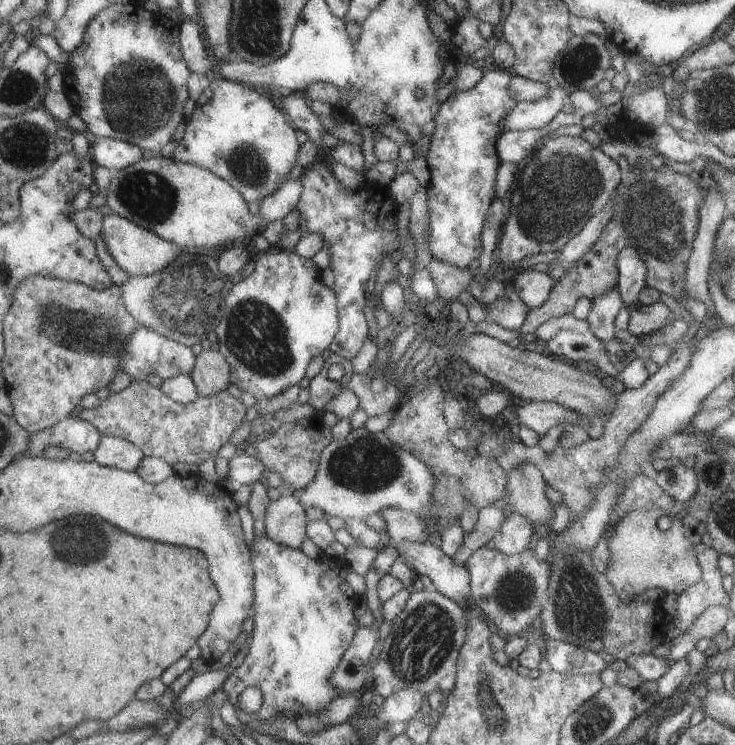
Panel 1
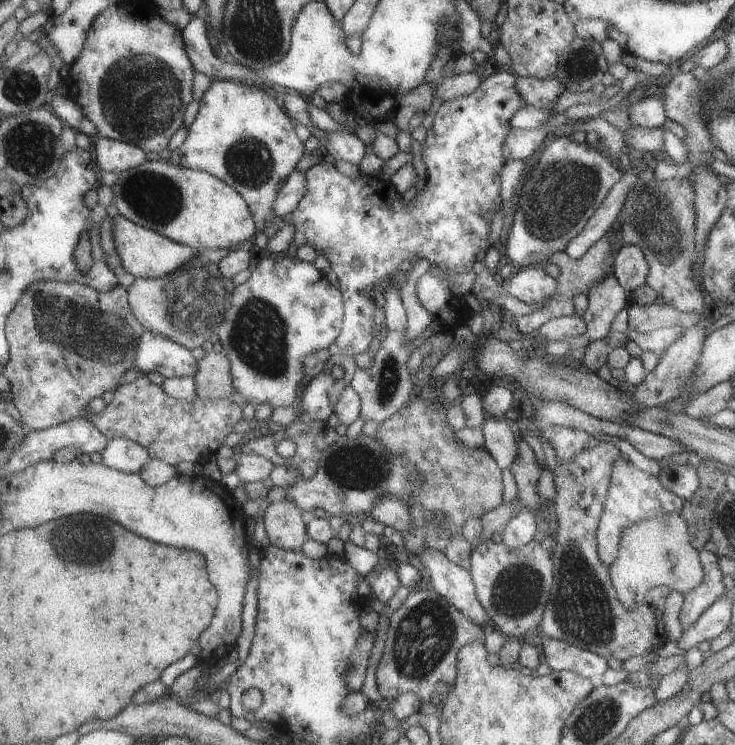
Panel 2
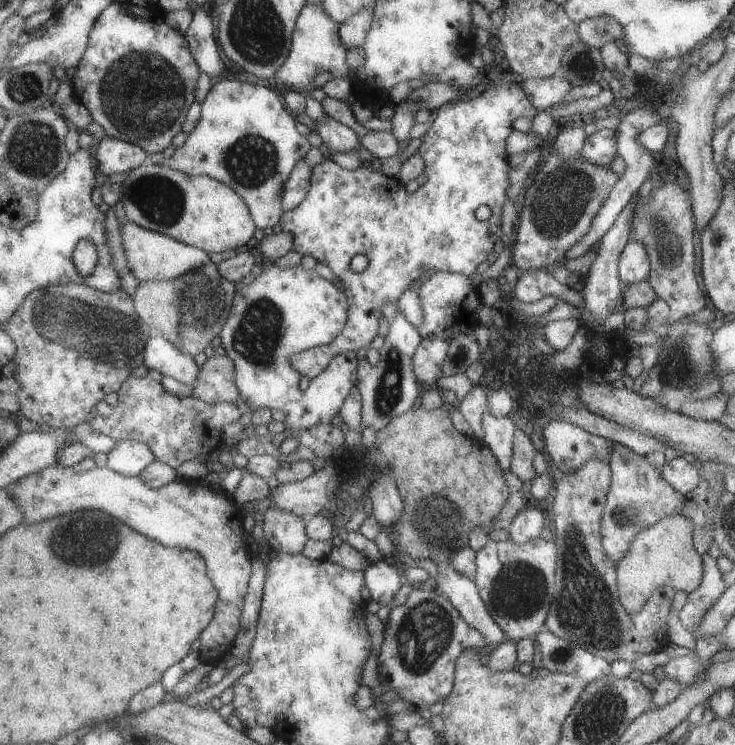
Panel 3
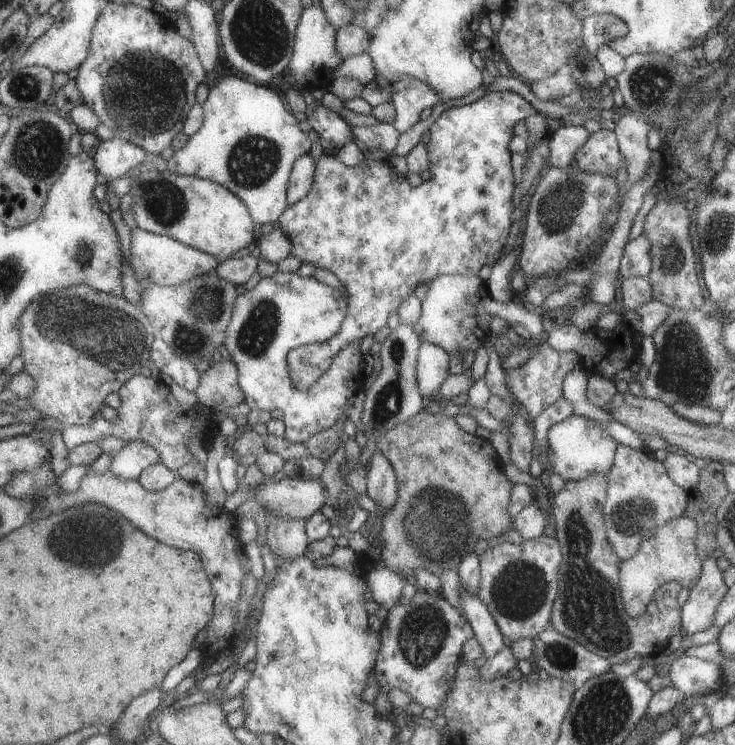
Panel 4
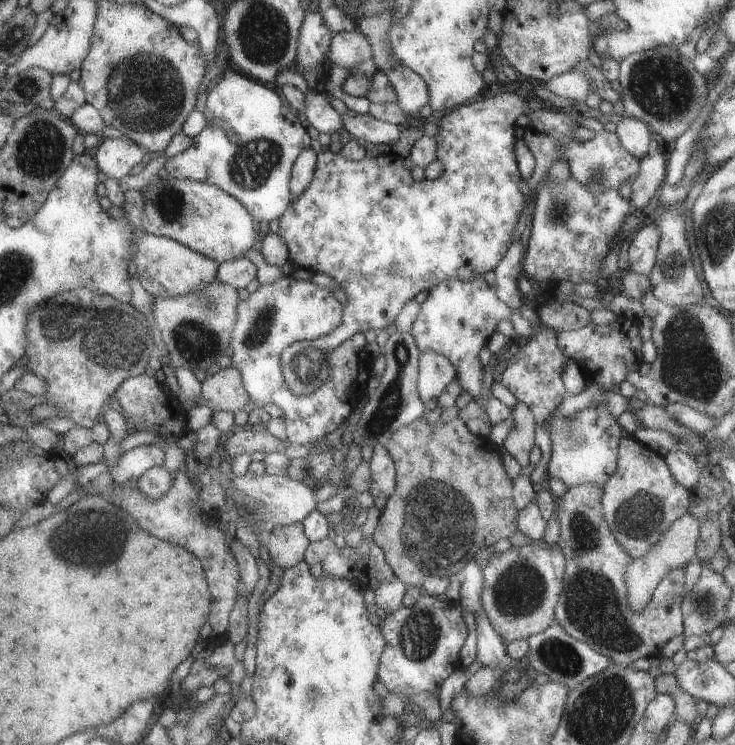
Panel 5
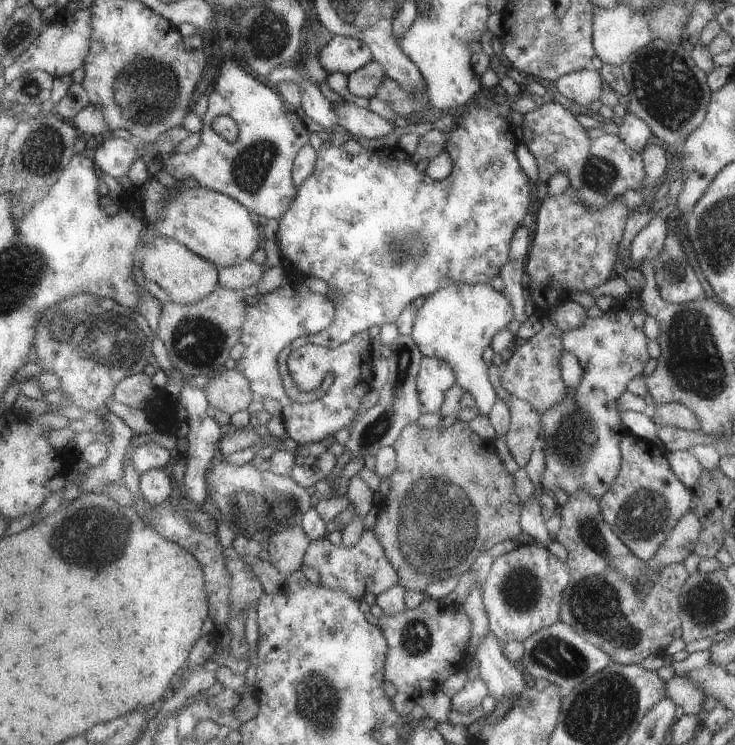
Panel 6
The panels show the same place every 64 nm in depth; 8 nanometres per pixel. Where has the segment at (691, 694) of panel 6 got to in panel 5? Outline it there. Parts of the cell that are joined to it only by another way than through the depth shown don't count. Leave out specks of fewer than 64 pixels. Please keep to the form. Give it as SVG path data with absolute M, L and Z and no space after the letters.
M673 674L657 676L655 678L655 690L657 690L657 694L671 694L673 696L673 700L675 700L675 712L671 718L673 722L683 722L683 724L695 726L695 722L699 720L697 712L695 712L697 700L679 688Z

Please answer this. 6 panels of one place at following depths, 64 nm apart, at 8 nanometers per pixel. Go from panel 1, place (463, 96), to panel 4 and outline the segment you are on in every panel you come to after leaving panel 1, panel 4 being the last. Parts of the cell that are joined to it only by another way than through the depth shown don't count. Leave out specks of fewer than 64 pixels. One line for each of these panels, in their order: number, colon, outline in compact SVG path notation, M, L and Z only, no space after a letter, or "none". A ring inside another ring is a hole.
2: M499 72L483 80L483 84L475 92L441 104L435 114L435 124L427 132L427 142L423 144L423 160L427 166L425 190L421 192L417 202L411 202L411 206L405 206L391 182L383 182L375 176L361 176L353 180L349 176L343 176L337 166L329 162L319 162L305 172L307 194L297 210L285 220L293 220L297 228L297 248L305 244L315 244L319 254L327 254L327 258L331 260L331 268L337 274L339 290L345 298L343 332L337 342L333 342L333 346L327 350L329 356L357 356L369 350L373 340L371 332L375 316L375 302L371 292L383 288L383 280L387 280L389 276L401 276L399 264L403 260L409 258L409 262L415 266L417 260L427 258L433 266L443 266L445 270L451 270L451 274L469 274L475 264L481 264L485 260L491 248L487 240L489 220L497 206L503 204L499 192L499 172L507 162L503 146L511 132L509 122L523 106L529 104L515 88L517 78L519 76L515 72ZM355 262L361 262L361 266L355 268Z
3: M509 72L499 74L499 78L491 80L487 90L481 92L477 98L471 100L457 100L451 104L443 104L437 110L437 118L429 132L421 138L421 156L427 164L425 174L429 176L427 184L423 184L415 194L407 194L403 184L395 178L383 176L379 172L361 166L357 170L347 170L333 160L325 160L323 164L315 166L311 178L311 190L307 198L291 212L285 212L279 228L293 232L295 250L301 256L315 256L319 262L333 268L335 276L341 280L347 296L349 296L349 322L337 340L329 346L321 346L319 358L331 362L339 354L357 354L359 350L369 350L373 338L379 332L381 322L381 306L389 302L399 302L401 296L427 274L437 272L451 272L451 274L465 274L473 276L477 266L487 264L491 252L499 252L501 248L501 212L505 202L509 200L509 186L507 180L509 172L509 154L507 142L515 130L515 122L521 116L535 116L537 110L531 104L529 94L521 88L517 78L511 78ZM481 206L491 208L491 218L481 222L477 218L477 210ZM363 254L369 260L369 266L355 274L349 264L351 260Z
4: M489 92L487 96L483 96L481 100L473 102L473 104L467 104L467 106L459 106L459 108L453 108L451 104L447 106L447 110L441 114L441 118L431 126L431 138L427 142L429 146L429 156L431 156L431 178L427 182L423 182L419 188L411 188L405 180L405 176L397 176L395 170L391 170L385 162L373 162L373 160L365 160L363 164L359 166L347 166L343 162L339 162L335 156L331 154L325 154L321 156L321 160L317 162L317 172L315 172L315 182L313 182L313 188L311 192L301 200L297 202L295 206L289 206L289 210L281 216L279 224L281 224L281 230L293 240L293 256L297 256L301 260L301 264L317 264L319 268L323 270L333 270L341 282L345 284L345 288L349 290L349 316L341 328L341 332L323 342L323 344L313 344L313 346L303 346L299 350L293 350L289 354L289 370L293 372L293 382L297 384L299 390L309 390L313 384L317 384L317 380L327 374L327 370L333 366L333 358L337 354L341 354L345 348L349 346L357 346L361 344L367 336L375 336L377 330L381 330L385 324L387 324L387 318L393 310L399 310L403 306L403 302L415 292L417 284L419 282L433 282L435 278L439 276L451 276L451 274L463 274L463 276L477 276L479 270L483 266L495 266L497 260L501 260L501 252L505 250L507 246L507 238L509 238L509 228L511 228L511 212L513 208L517 208L517 198L515 198L515 190L517 190L517 184L515 184L515 176L513 176L513 166L511 166L511 142L513 142L513 136L515 136L515 128L517 128L517 122L523 122L525 118L531 118L535 114L533 106L517 92Z

